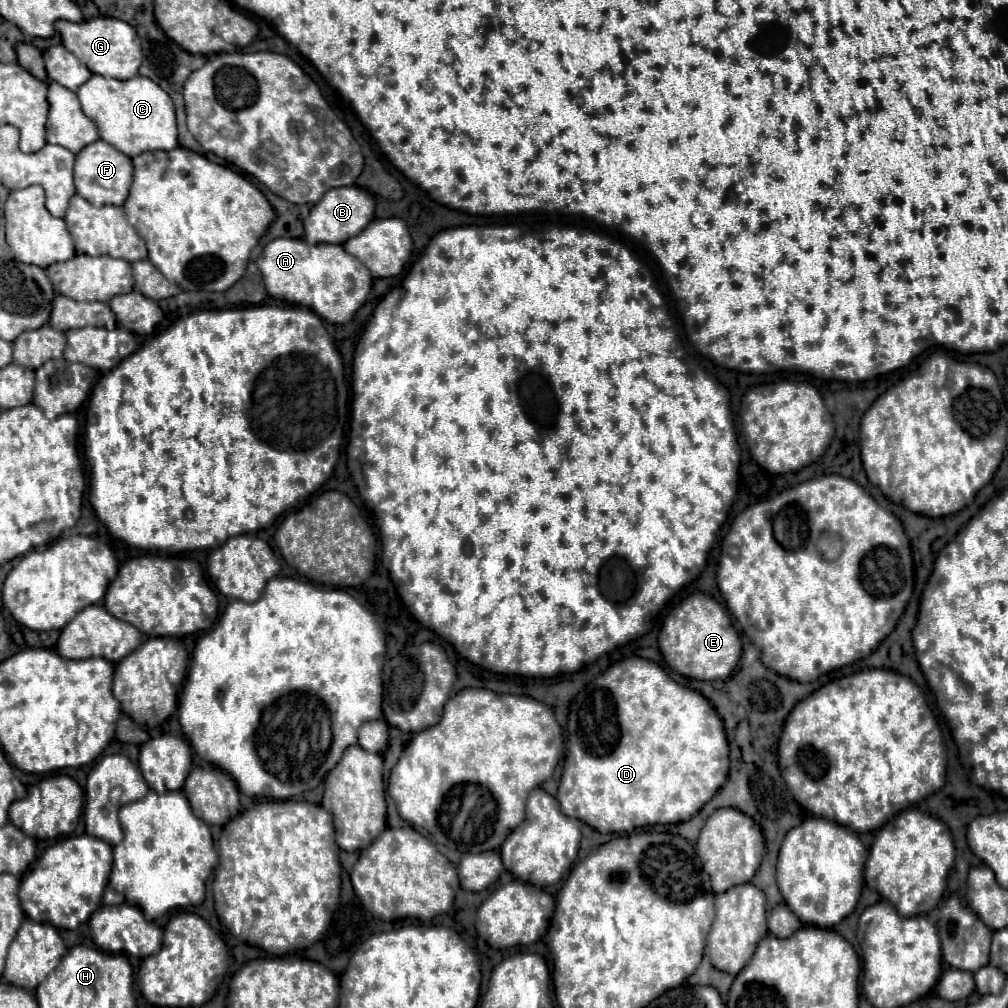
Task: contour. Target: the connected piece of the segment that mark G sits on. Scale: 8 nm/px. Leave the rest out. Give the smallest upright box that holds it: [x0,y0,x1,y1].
[56,16,142,80]

